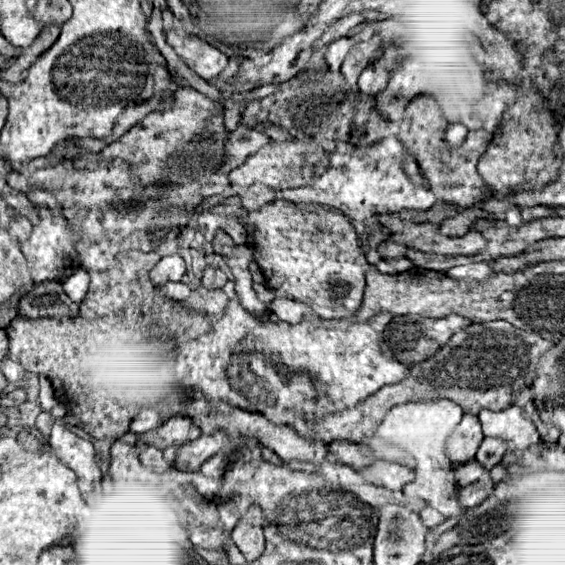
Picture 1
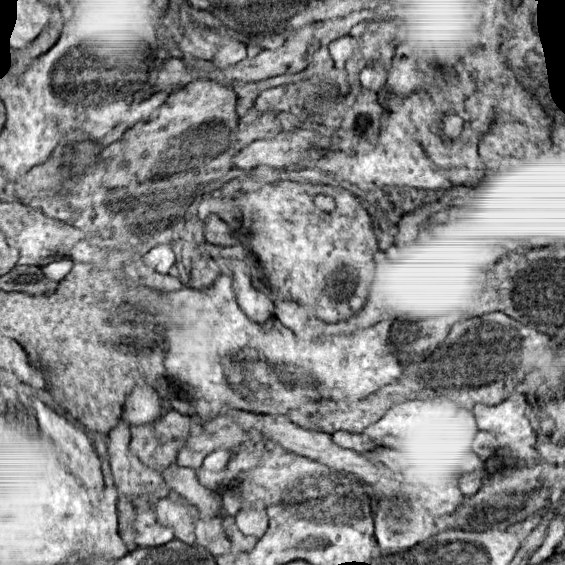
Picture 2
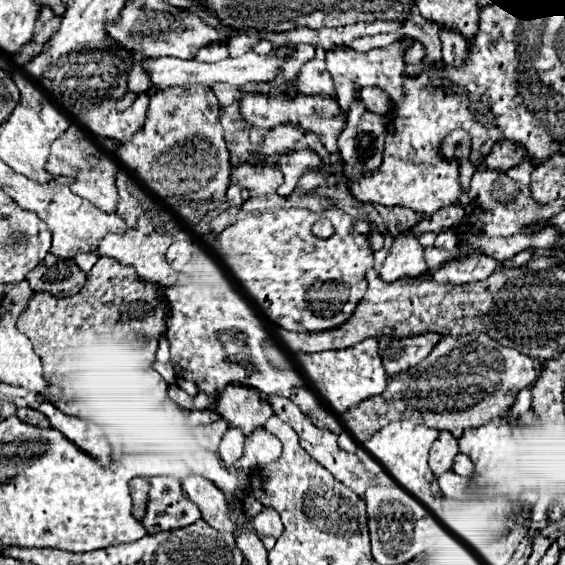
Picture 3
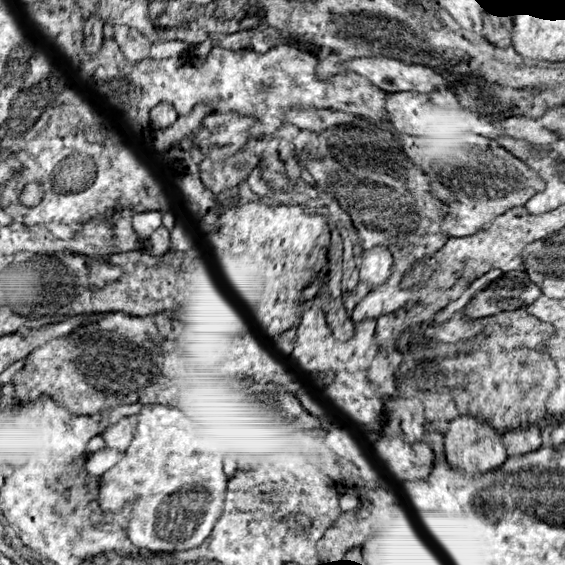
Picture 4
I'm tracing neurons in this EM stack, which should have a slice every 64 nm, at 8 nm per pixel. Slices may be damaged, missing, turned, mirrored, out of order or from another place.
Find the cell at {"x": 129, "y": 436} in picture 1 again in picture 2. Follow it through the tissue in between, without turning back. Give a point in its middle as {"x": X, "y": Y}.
{"x": 174, "y": 425}

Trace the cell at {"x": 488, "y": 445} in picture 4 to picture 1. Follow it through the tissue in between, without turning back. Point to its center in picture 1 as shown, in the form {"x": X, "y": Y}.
{"x": 78, "y": 455}

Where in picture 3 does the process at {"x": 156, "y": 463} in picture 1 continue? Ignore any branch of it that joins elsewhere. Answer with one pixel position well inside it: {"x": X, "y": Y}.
{"x": 194, "y": 419}

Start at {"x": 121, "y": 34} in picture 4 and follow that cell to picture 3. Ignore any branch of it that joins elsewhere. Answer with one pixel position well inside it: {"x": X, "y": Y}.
{"x": 415, "y": 54}

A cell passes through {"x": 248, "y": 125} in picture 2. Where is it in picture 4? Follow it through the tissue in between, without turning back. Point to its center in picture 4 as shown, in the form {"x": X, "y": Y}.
{"x": 221, "y": 136}

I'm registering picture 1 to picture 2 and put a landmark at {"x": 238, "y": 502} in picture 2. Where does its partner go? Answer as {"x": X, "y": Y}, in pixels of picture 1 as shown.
{"x": 234, "y": 517}

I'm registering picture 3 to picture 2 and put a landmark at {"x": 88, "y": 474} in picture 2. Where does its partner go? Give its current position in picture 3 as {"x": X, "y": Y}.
{"x": 97, "y": 460}

